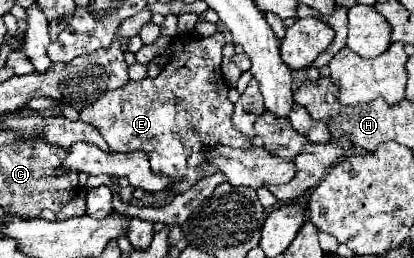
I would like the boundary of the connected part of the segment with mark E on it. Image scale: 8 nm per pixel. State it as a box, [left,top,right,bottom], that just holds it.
[80,32,254,194]

